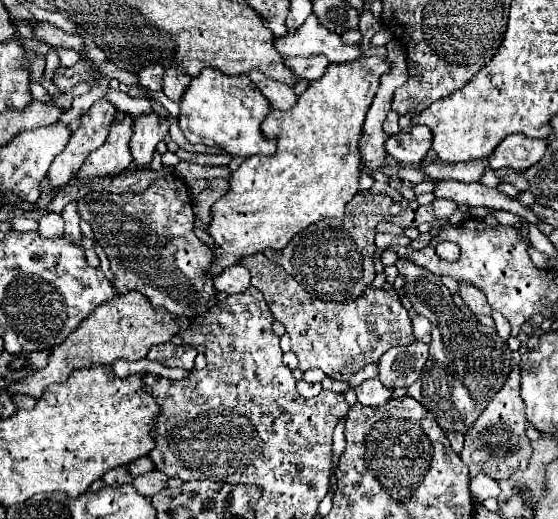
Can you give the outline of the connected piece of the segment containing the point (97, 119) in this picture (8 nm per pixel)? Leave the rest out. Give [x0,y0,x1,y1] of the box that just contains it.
[47,99,115,191]

